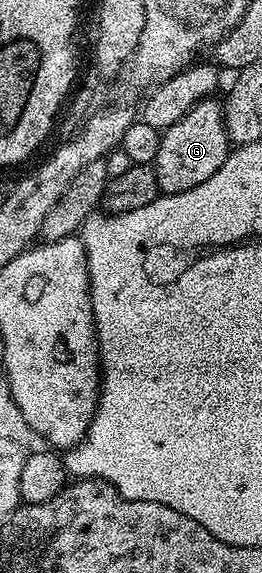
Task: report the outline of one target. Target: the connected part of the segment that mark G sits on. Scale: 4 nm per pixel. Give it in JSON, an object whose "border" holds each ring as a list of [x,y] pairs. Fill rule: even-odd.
{"border":[[[215,98],[197,102],[189,114],[181,118],[181,122],[173,122],[173,126],[162,129],[161,150],[157,150],[153,165],[159,179],[160,193],[168,196],[193,190],[193,186],[206,182],[217,174],[217,170],[221,170],[232,150],[233,145],[227,137],[227,127],[223,121],[223,104],[215,101]]]}

